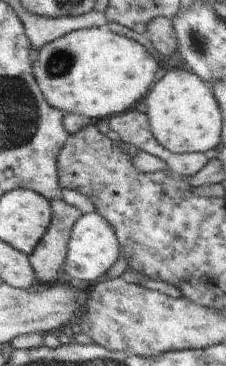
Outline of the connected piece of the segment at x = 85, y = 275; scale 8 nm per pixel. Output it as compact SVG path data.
M86 213L81 215L77 222L73 225L70 232L70 239L68 242L68 253L65 259L65 264L62 270L69 274L72 282L99 282L102 280L106 272L115 264L120 255L120 246L115 230L99 213Z

